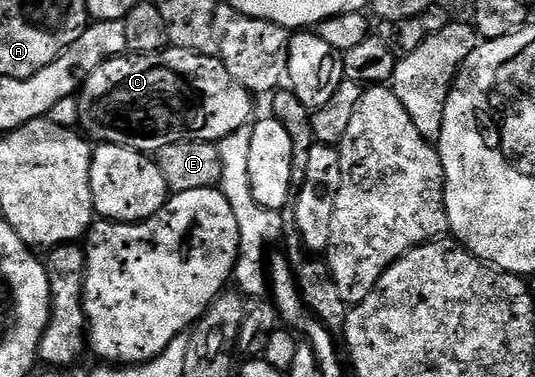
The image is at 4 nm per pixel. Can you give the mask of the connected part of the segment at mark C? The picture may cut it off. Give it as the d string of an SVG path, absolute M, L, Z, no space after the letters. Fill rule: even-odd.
M172 46L154 55L127 53L104 61L100 69L93 71L82 82L82 90L76 98L80 105L78 122L81 130L91 140L115 143L143 153L156 153L164 149L164 145L176 145L176 141L208 141L218 144L221 139L236 133L236 129L247 126L255 118L255 96L244 89L244 85L240 85L232 73L228 73L221 59Z

